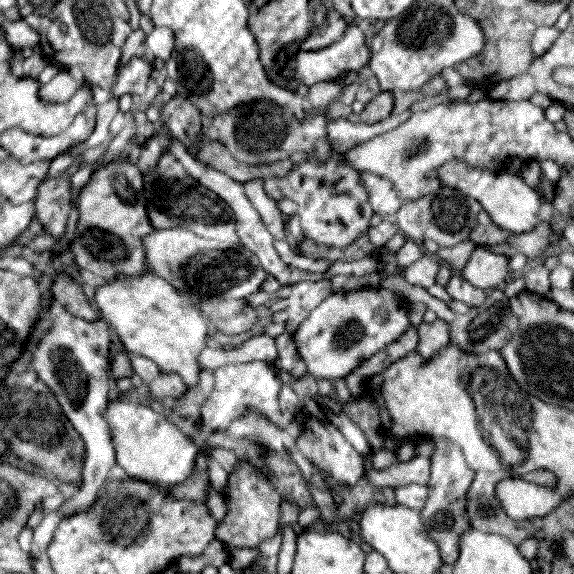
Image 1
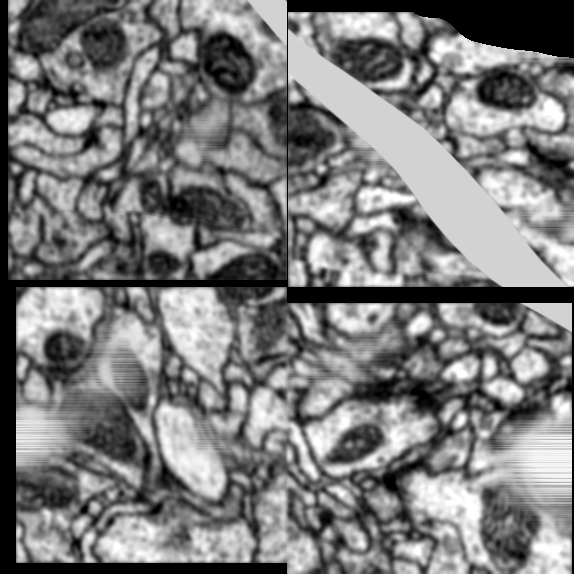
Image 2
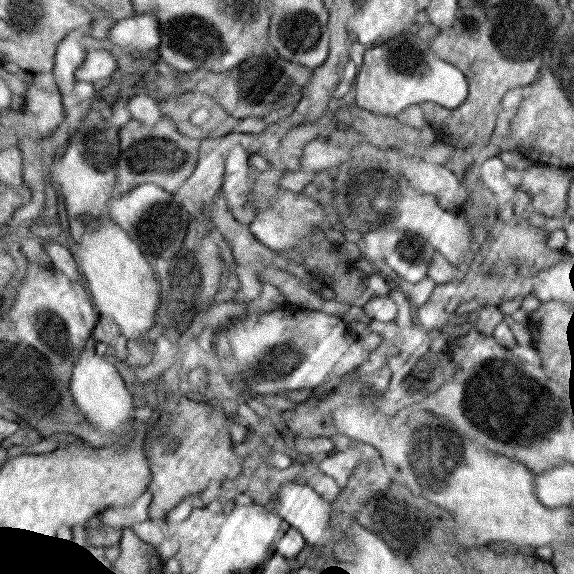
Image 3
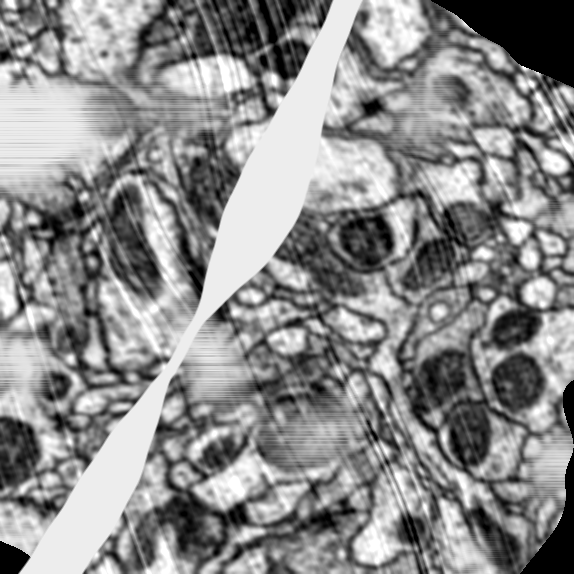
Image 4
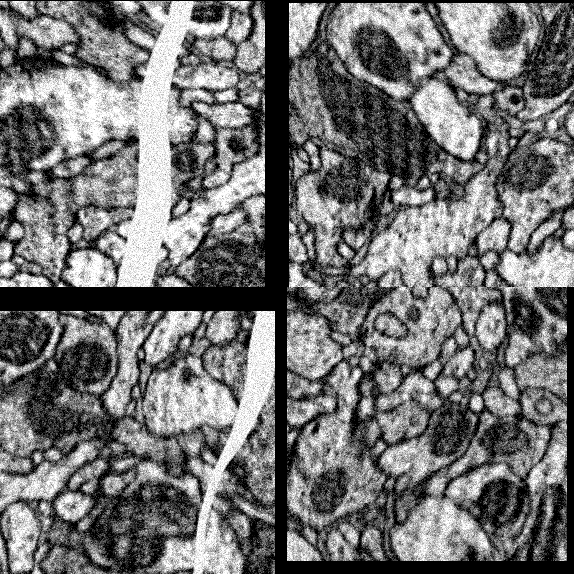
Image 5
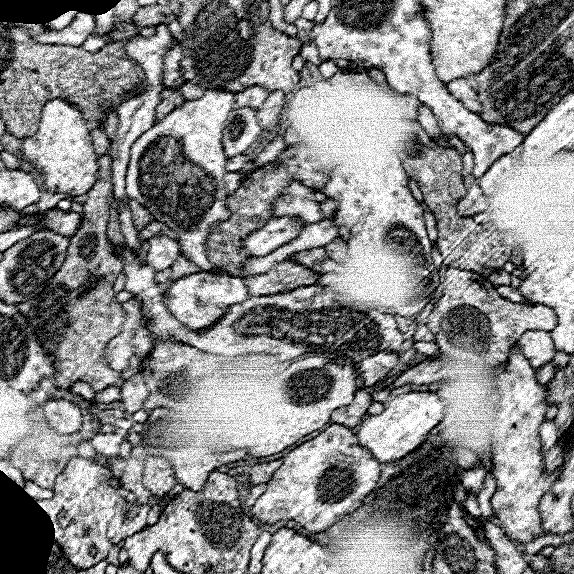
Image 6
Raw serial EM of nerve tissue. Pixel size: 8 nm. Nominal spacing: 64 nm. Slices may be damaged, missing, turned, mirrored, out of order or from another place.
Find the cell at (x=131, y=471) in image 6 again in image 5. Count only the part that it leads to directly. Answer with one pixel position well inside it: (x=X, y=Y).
(x=413, y=388)

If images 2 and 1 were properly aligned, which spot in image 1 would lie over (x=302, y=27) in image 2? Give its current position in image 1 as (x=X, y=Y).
(x=238, y=35)

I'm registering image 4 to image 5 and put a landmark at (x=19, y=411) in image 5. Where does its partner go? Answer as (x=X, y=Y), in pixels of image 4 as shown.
(x=455, y=354)

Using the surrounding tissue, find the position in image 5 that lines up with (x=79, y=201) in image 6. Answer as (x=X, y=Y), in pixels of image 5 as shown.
(x=137, y=405)

